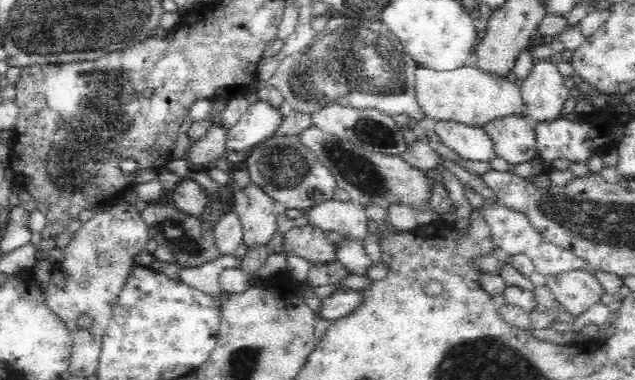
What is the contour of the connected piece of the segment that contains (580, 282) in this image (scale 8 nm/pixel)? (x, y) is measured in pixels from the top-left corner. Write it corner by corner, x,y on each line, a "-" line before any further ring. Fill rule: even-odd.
572,270
555,274
543,274
545,284
555,294
555,302
563,308
565,314
581,316
592,306
601,302
605,289
593,271

